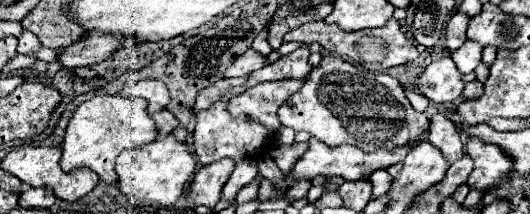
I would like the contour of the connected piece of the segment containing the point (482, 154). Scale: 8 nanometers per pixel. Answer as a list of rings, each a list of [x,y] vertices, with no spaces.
[[[470,138],[466,144],[466,154],[474,160],[474,170],[466,182],[470,188],[486,192],[494,182],[508,178],[512,162],[504,158],[504,152],[498,146],[486,144],[478,138]]]

